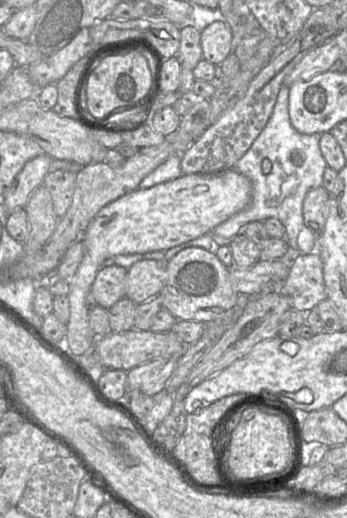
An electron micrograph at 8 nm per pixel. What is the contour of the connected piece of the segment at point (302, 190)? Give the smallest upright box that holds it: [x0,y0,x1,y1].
[213,85,327,263]

